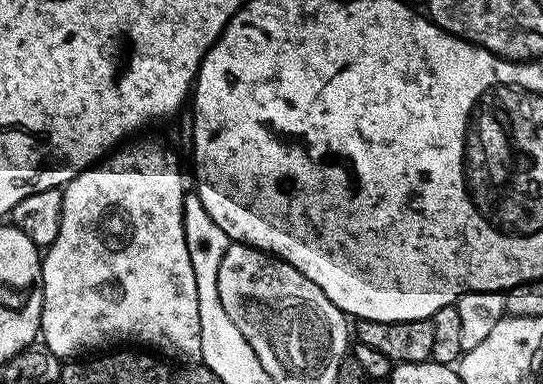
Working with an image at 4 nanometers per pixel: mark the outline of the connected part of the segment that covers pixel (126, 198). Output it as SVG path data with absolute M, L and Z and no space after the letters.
M140 141L137 145L125 144L108 154L103 161L82 171L62 189L62 223L58 227L58 239L47 246L42 260L42 283L44 284L44 310L40 321L39 336L43 348L54 351L61 359L72 359L84 355L87 349L100 351L105 347L120 347L123 341L137 341L137 346L159 351L172 359L196 359L200 356L202 335L198 327L198 283L194 283L194 267L190 267L190 251L186 251L184 234L184 177L180 174L180 165L168 149L163 149L156 141Z

